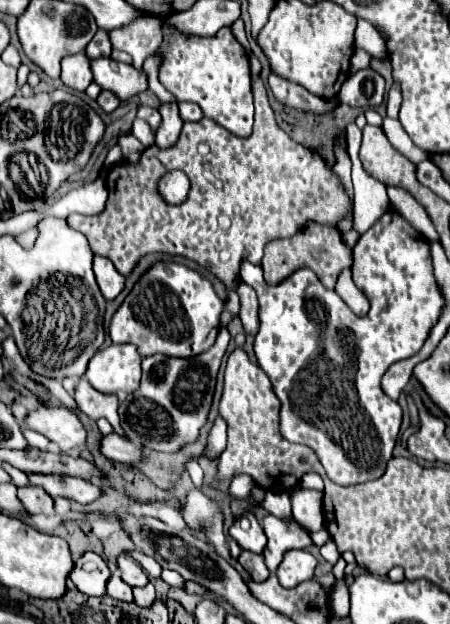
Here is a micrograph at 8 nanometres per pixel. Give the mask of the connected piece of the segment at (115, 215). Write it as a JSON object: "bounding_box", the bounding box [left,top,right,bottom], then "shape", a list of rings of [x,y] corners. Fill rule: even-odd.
{"bounding_box":[67,74,351,327],"shape":[[[259,74],[251,76],[251,86],[255,98],[255,124],[253,134],[249,138],[237,138],[209,118],[203,118],[199,122],[185,122],[179,142],[173,148],[159,150],[151,146],[139,156],[139,162],[131,164],[123,160],[121,164],[111,168],[111,172],[107,174],[109,198],[103,212],[95,216],[83,214],[67,216],[67,224],[87,236],[91,250],[99,256],[109,258],[115,264],[117,272],[123,276],[129,276],[133,268],[139,264],[139,260],[151,252],[185,256],[197,262],[199,266],[207,268],[225,286],[227,298],[220,318],[222,327],[227,326],[232,318],[239,314],[240,299],[237,296],[237,286],[241,282],[239,268],[245,260],[251,264],[261,264],[263,246],[269,240],[295,236],[309,222],[337,226],[341,220],[347,218],[351,210],[351,198],[343,182],[331,168],[327,168],[323,156],[313,148],[293,142],[277,126]],[[175,168],[183,170],[189,176],[191,190],[189,198],[181,206],[167,206],[157,194],[157,180],[165,172]]]}

